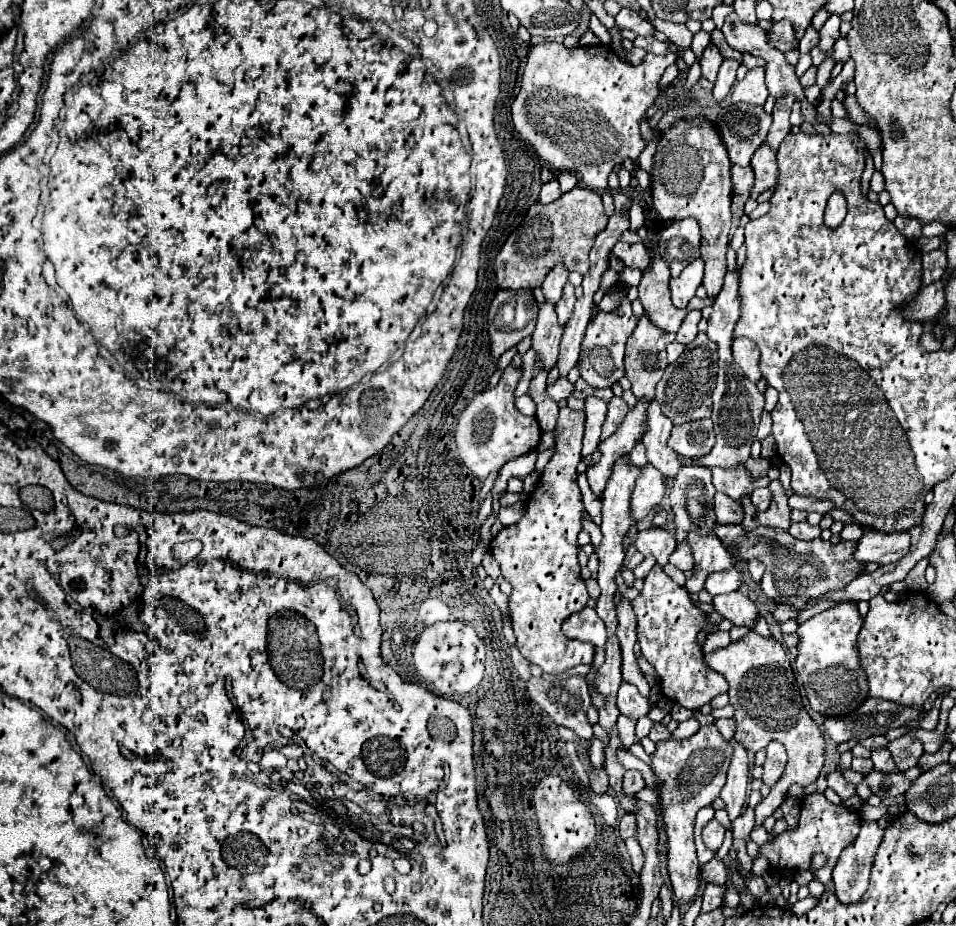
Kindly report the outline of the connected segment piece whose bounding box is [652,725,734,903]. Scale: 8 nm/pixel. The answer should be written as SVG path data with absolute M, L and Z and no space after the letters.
M714 725L700 727L696 735L684 741L662 741L658 743L656 753L652 755L652 769L654 773L662 779L662 787L656 789L658 795L662 797L662 819L664 819L664 829L668 835L668 873L674 889L674 901L676 903L692 903L694 895L700 885L700 863L696 859L696 847L694 847L694 819L698 809L708 807L718 795L722 785L726 783L726 769L730 765L730 743L720 735L720 731Z

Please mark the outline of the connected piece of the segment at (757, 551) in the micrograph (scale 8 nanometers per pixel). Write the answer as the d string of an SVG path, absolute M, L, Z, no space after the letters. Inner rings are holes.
M716 525L714 533L724 543L738 543L742 561L758 559L764 563L766 570L760 582L763 584L761 588L764 595L776 605L794 605L794 609L802 609L806 601L842 589L856 575L862 575L866 567L866 563L854 559L856 541L840 541L838 545L832 545L824 539L798 541L786 531L774 531L764 526L746 535L742 525Z

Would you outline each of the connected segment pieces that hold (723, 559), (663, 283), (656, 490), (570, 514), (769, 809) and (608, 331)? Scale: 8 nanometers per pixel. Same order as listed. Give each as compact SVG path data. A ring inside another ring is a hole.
M688 533L688 545L692 547L692 553L696 559L694 577L688 579L684 585L688 589L688 593L702 591L704 581L710 573L732 567L732 559L726 553L726 549L722 547L718 537L714 537L714 535L712 537L700 537L696 533Z
M654 257L650 263L650 271L642 273L638 291L640 291L640 301L646 309L646 315L654 321L654 325L658 325L663 331L676 333L688 311L712 306L715 299L710 297L700 299L694 296L686 309L676 309L670 299L669 282L670 265L666 265L664 259Z
M647 463L643 473L636 480L632 493L632 517L636 521L644 519L654 509L662 509L662 499L666 493L664 477L653 465Z
M570 407L560 409L556 453L544 467L534 493L526 501L526 515L518 523L504 527L490 543L490 553L500 563L502 577L512 583L510 611L518 649L530 663L552 675L564 673L580 663L592 663L594 659L592 643L568 639L560 631L566 617L588 605L588 591L580 577L578 563L578 533L582 531L584 503L576 485L584 421L584 411L574 411Z
M748 633L742 641L728 645L726 649L718 649L706 655L706 665L714 671L722 673L730 685L730 703L734 705L736 719L736 741L742 743L748 751L758 751L770 743L770 739L780 741L788 751L788 765L782 779L772 787L770 795L756 805L756 825L762 825L770 813L774 813L782 795L792 783L808 787L814 783L824 767L824 735L818 729L816 721L806 713L796 677L790 669L788 655L784 647L774 639L766 639L758 633Z
M622 299L622 305L618 311L598 313L592 317L582 341L582 351L580 351L580 361L578 361L580 375L588 385L610 387L624 377L624 345L630 333L634 331L636 323L638 319L634 317L628 299Z

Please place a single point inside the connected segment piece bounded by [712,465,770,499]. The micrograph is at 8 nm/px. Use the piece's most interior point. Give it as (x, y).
(733, 482)

